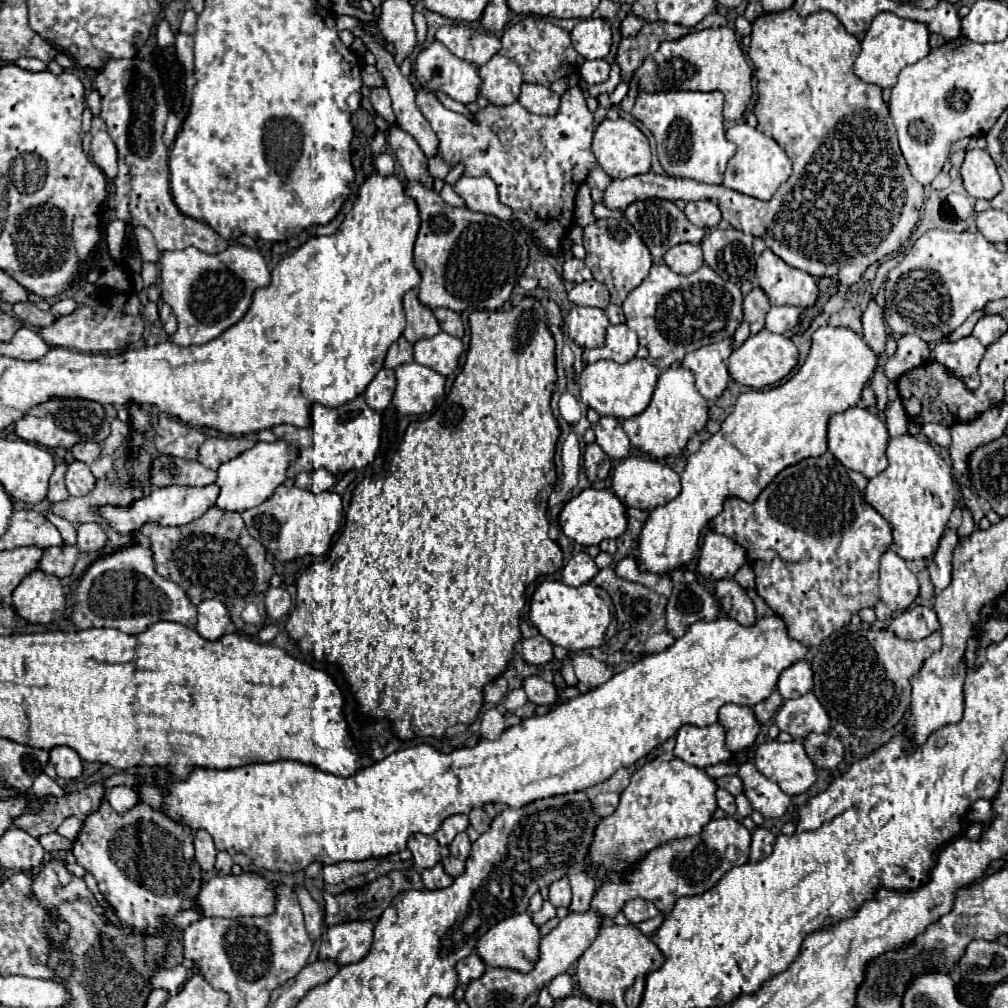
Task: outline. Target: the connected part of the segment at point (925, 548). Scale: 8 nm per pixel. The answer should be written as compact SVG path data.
M912 434L890 438L888 468L872 478L866 486L866 502L878 510L892 528L894 552L904 560L930 558L944 536L948 518L956 504L956 484L952 468L940 458L928 440Z

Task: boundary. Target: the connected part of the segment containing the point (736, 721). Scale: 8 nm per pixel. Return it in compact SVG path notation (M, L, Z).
M724 704L718 712L718 722L726 730L726 748L730 752L742 752L754 746L760 734L760 724L748 706Z

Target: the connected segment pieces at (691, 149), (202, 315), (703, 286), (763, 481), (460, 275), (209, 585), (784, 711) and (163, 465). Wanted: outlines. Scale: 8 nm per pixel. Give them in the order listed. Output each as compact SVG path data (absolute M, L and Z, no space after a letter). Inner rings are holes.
M640 92L632 116L654 134L656 154L668 176L722 184L726 164L736 152L736 146L724 136L722 104L724 96L720 92Z
M240 244L228 246L220 254L206 254L192 246L174 252L168 250L160 256L160 268L162 300L172 306L178 318L178 330L170 336L170 342L178 346L204 344L220 336L246 314L254 290L270 284L270 270L262 254ZM190 324L198 326L198 334L188 334Z
M654 264L650 268L650 274L642 280L638 288L634 288L628 298L622 304L626 326L632 328L638 334L640 346L646 346L650 352L652 366L666 370L672 364L678 364L688 352L702 348L704 344L714 344L726 338L732 338L736 328L742 324L742 292L738 284L732 284L730 280L724 280L712 272L712 268L702 266L696 272L682 276L672 272L666 264Z
M822 326L812 334L812 348L802 364L802 368L784 384L774 386L770 390L750 390L742 392L736 400L732 414L726 416L722 428L702 442L702 446L688 456L686 468L680 476L682 490L680 494L664 506L658 506L650 512L650 518L644 524L640 534L638 546L638 564L640 570L650 570L664 576L672 568L680 568L694 558L698 552L698 538L700 530L722 512L722 504L726 496L738 496L746 502L754 502L758 494L774 480L774 476L804 460L804 458L818 458L826 448L826 426L832 414L846 412L858 404L862 388L870 382L874 370L878 366L878 354L864 342L862 334L852 332L850 328L840 326Z
M406 180L404 186L420 210L420 230L414 244L414 266L422 276L418 300L428 308L442 306L454 312L502 308L528 264L524 234L496 216L454 208L422 184Z
M212 506L204 516L190 524L162 528L150 522L142 528L142 534L152 540L154 566L160 576L180 584L192 604L200 604L206 598L220 600L228 608L238 632L250 632L252 626L246 630L240 612L248 602L256 602L264 612L264 592L270 586L274 566L266 560L264 546L248 534L238 512L230 514Z
M808 692L800 698L792 698L786 700L776 716L774 716L774 724L788 732L792 738L804 738L810 732L822 734L830 730L830 718L828 712L822 708L822 704L818 702L818 698Z
M158 456L152 460L150 484L154 486L208 486L214 484L216 472L202 466L198 460L174 456Z

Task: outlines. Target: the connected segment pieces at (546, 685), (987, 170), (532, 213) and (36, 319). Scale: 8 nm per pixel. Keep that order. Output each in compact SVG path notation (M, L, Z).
M530 676L524 680L524 692L530 702L536 706L554 706L558 702L558 690L552 682L546 682L540 676Z
M968 150L960 174L966 192L974 198L992 200L1002 190L996 164L986 150Z
M570 86L560 96L560 112L556 116L536 116L522 108L518 102L508 106L496 106L488 104L480 112L474 114L474 118L468 118L464 114L452 112L442 106L442 102L432 94L418 90L416 104L430 122L432 130L436 132L440 144L438 154L446 164L464 164L462 176L482 176L488 174L500 194L500 202L508 208L512 208L512 216L536 238L536 242L546 250L556 254L560 250L562 238L572 230L574 226L574 198L580 188L580 184L586 182L590 170L596 166L596 158L590 150L592 134L594 134L594 114L586 106L586 98L580 90L580 86Z
M18 302L14 304L14 316L22 322L22 324L28 324L28 326L34 326L34 328L44 328L44 326L50 326L56 318L52 316L52 312L42 312L38 310L32 302Z

